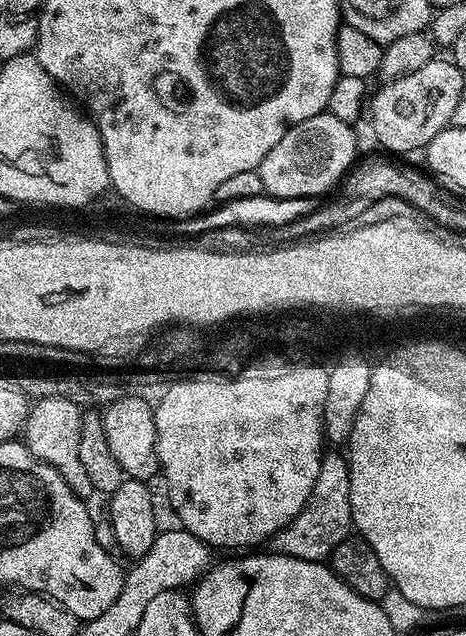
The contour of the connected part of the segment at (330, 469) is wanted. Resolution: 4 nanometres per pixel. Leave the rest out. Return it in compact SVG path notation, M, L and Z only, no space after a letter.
M323 457L319 466L319 476L314 482L306 506L286 527L278 531L268 541L269 551L300 561L322 562L329 559L336 546L353 533L352 507L350 506L349 470L343 458Z

